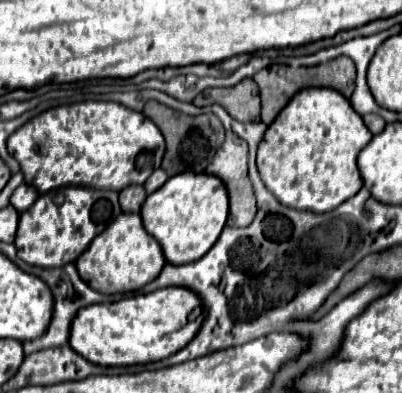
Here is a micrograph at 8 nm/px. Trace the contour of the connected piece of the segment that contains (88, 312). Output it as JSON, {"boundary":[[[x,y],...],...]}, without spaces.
{"boundary":[[[169,286],[151,294],[123,298],[111,304],[93,304],[77,312],[71,324],[71,348],[97,366],[147,364],[173,356],[193,340],[205,322],[201,296],[189,288]]]}

